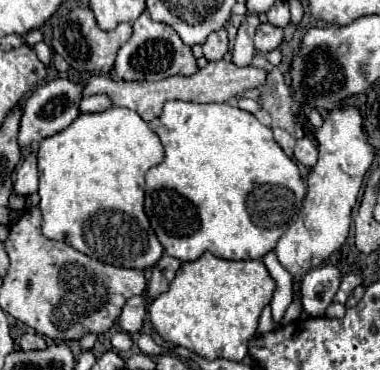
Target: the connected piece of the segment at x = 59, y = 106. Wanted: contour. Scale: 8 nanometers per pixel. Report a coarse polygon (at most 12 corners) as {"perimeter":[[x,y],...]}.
{"perimeter":[[53,79],[25,101],[19,147],[35,147],[77,115],[81,83]]}

